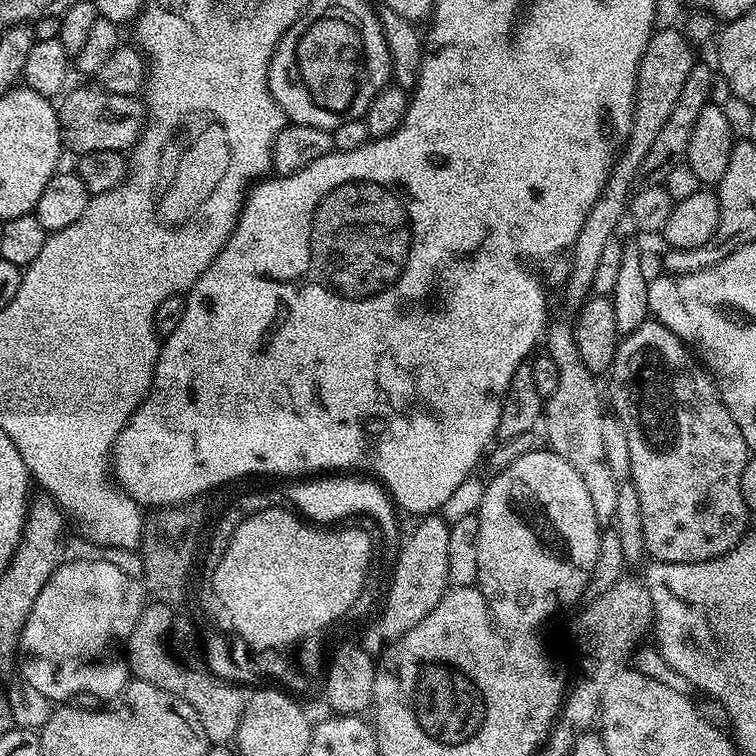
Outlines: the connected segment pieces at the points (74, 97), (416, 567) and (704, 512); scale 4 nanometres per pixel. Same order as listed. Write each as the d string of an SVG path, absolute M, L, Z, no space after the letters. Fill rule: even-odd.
M99 86L76 88L70 92L58 104L60 139L67 151L69 148L73 154L94 150L124 152L140 139L146 123L146 109L137 97L110 94Z
M433 514L423 517L420 524L403 541L399 556L392 569L392 585L388 588L388 601L380 616L380 628L384 631L385 641L396 640L406 634L444 597L450 585L446 570L446 546L450 546L450 524L443 515Z
M655 318L644 320L636 330L621 339L614 362L606 373L606 379L608 379L608 388L606 384L607 403L610 408L610 403L612 403L613 410L611 408L611 411L619 414L618 417L625 428L627 445L630 450L631 481L638 490L638 502L642 510L642 534L644 535L645 553L649 557L652 556L653 561L661 560L662 562L706 562L719 556L725 556L744 539L750 528L750 525L748 525L750 513L742 498L742 470L746 470L750 449L746 438L742 438L742 430L738 430L738 422L734 422L730 410L726 410L715 380L697 363L688 345L682 343L673 332L666 326L662 326L660 321ZM624 384L628 384L629 408L628 412L622 413L620 411L624 408Z

